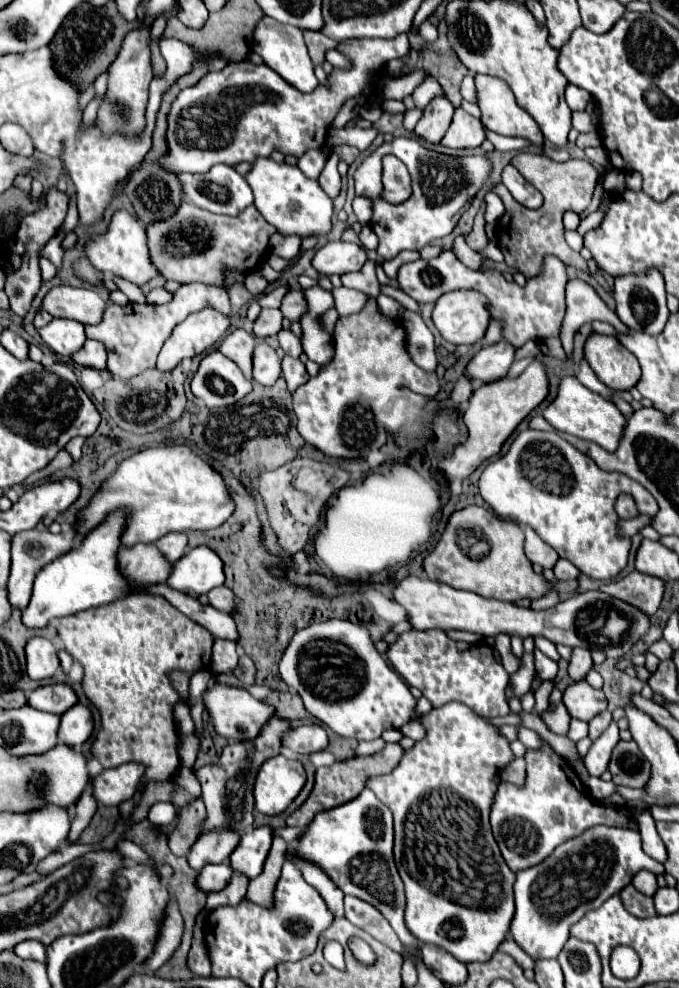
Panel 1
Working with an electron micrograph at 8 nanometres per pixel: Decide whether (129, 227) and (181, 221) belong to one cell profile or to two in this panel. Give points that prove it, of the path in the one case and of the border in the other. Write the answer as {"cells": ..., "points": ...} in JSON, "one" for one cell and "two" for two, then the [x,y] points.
{"cells":"two","points":[[145,225],[149,255],[152,264],[154,264],[154,266],[157,268],[159,275]]}

